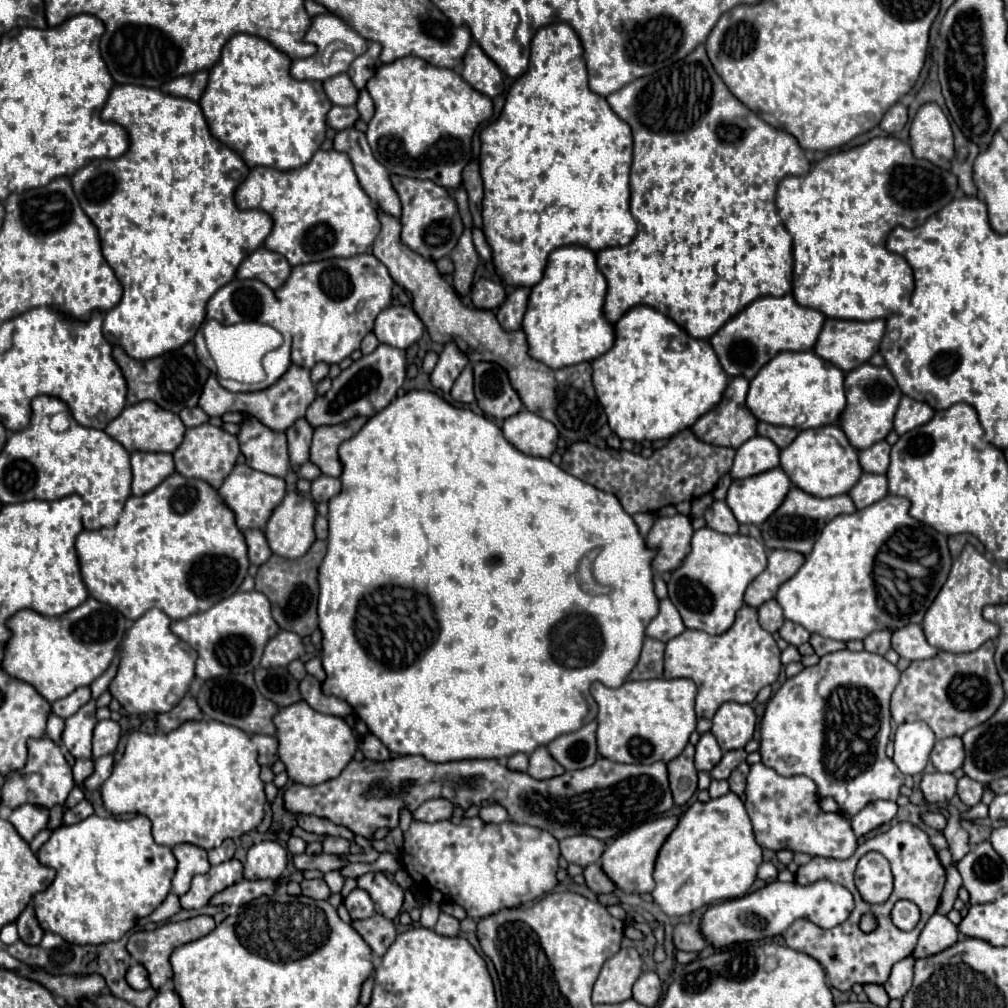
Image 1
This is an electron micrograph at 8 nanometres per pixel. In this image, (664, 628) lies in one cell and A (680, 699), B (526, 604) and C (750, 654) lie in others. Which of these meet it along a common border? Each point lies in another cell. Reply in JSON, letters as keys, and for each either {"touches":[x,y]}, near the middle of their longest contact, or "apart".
{"A":"apart","B":{"touches":[653,618]},"C":{"touches":[676,635]}}

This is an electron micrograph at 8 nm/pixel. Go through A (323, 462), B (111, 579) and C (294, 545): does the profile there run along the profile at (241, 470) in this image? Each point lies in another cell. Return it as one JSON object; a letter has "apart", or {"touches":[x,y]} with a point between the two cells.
{"A":"apart","B":{"touches":[230,508]},"C":{"touches":[273,511]}}

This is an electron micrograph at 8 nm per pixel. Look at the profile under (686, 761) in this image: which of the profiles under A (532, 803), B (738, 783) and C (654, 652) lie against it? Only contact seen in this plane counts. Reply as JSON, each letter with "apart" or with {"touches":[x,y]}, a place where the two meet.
{"A":{"touches":[668,784]},"B":"apart","C":"apart"}

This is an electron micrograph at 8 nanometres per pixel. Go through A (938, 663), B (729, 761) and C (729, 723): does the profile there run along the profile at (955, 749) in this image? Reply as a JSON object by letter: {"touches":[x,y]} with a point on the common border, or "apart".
{"A":{"touches":[948,737]},"B":"apart","C":"apart"}

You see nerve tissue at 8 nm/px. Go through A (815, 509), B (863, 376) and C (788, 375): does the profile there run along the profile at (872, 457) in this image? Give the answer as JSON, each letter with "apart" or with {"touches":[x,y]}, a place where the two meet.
{"A":"apart","B":{"touches":[872,445]},"C":"apart"}

